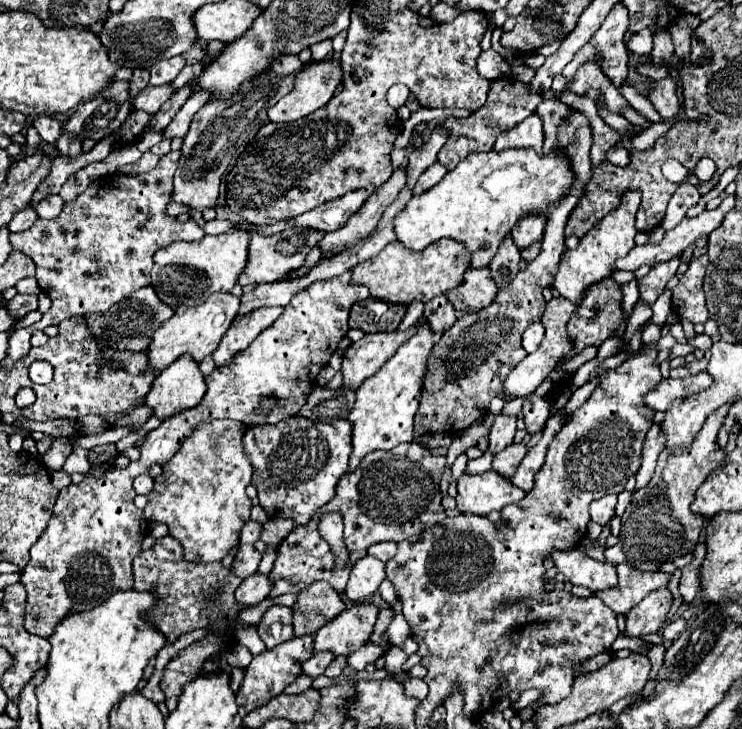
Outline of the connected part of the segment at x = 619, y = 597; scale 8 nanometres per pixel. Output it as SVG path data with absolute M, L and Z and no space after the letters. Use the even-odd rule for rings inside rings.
M618 565L618 587L596 593L614 613L628 613L634 605L638 605L648 593L668 587L668 573L652 573L632 569L630 565Z

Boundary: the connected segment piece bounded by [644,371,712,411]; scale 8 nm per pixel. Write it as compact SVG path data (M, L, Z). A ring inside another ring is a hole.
M706 371L686 379L668 377L668 379L662 379L658 387L644 397L644 403L654 411L666 411L668 405L676 401L684 401L684 397L690 397L692 393L700 393L708 389L708 385L712 385L712 375Z

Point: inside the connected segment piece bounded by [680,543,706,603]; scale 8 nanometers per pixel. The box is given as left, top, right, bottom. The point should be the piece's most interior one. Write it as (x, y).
(690, 583)

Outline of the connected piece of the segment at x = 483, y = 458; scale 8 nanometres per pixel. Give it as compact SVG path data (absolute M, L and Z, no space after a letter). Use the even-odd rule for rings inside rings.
M486 450L479 458L469 460L464 471L464 474L478 475L492 468L493 455Z

